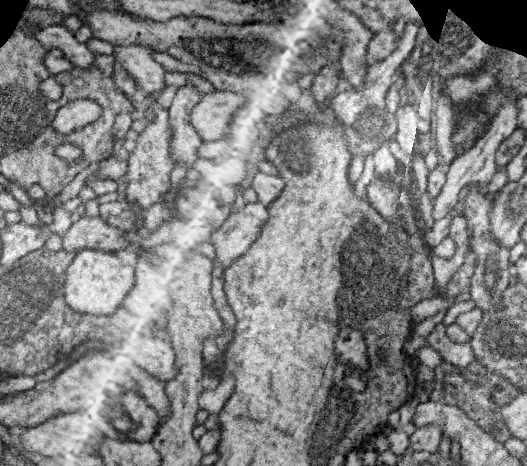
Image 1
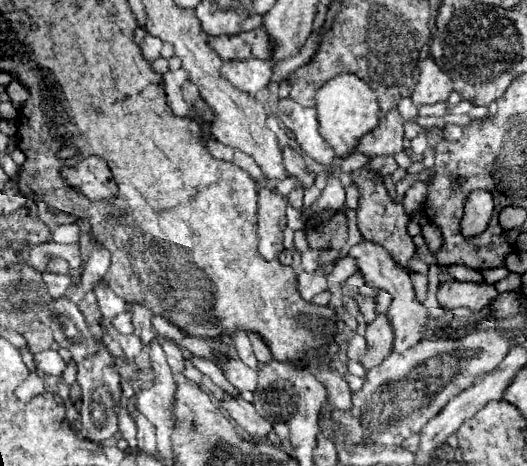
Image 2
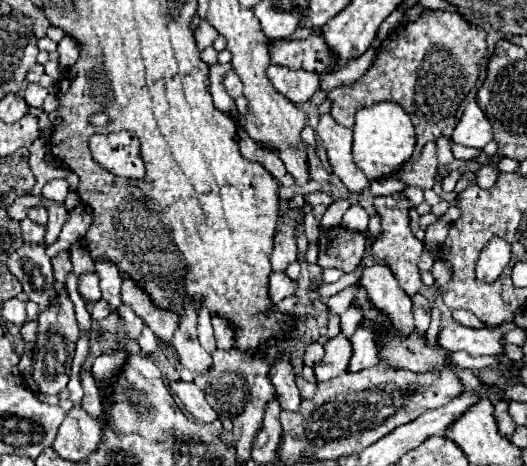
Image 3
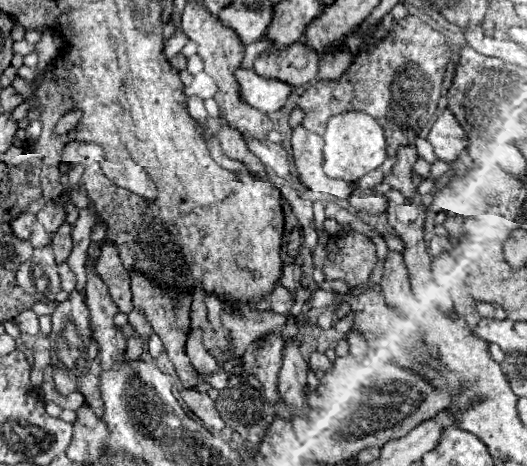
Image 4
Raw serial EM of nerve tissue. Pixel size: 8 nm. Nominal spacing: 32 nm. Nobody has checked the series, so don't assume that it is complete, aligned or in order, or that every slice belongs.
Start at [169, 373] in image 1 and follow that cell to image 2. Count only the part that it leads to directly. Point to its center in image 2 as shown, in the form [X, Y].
[253, 76]

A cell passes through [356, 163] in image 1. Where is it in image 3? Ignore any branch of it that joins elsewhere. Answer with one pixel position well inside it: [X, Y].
[224, 332]

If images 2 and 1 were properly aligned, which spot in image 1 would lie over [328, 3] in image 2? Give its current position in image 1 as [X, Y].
[40, 372]

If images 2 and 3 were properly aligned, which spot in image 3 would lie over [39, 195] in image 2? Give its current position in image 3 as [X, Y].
[66, 157]

